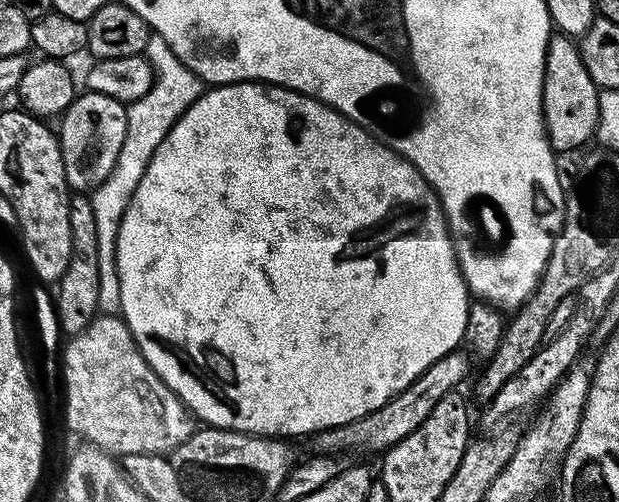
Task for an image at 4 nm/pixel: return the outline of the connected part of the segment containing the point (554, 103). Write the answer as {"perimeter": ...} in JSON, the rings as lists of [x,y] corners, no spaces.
{"perimeter":[[[554,34],[545,58],[545,132],[554,152],[582,150],[584,143],[594,142],[600,104],[601,91],[587,73],[580,46],[568,35]]]}

